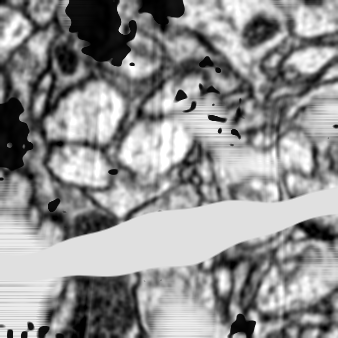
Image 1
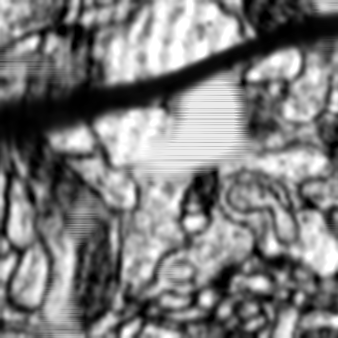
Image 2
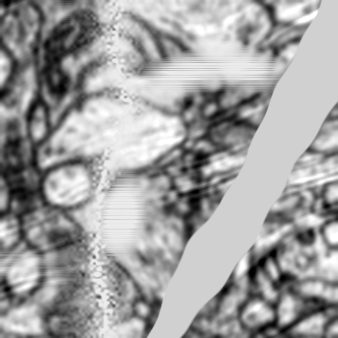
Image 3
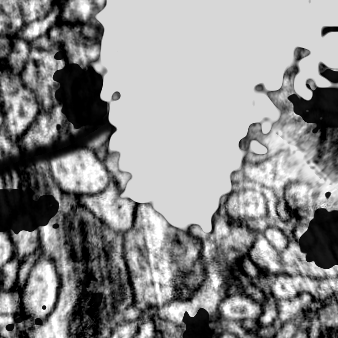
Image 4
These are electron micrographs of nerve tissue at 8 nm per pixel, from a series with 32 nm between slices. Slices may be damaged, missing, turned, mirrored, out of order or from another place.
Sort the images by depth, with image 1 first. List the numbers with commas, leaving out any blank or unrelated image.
1, 3, 4, 2

